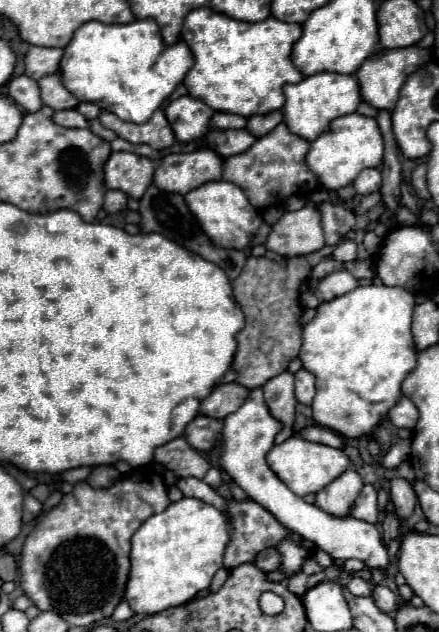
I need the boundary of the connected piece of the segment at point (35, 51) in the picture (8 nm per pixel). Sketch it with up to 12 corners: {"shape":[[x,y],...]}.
{"shape":[[30,46],[24,74],[40,80],[58,72],[62,48]]}

